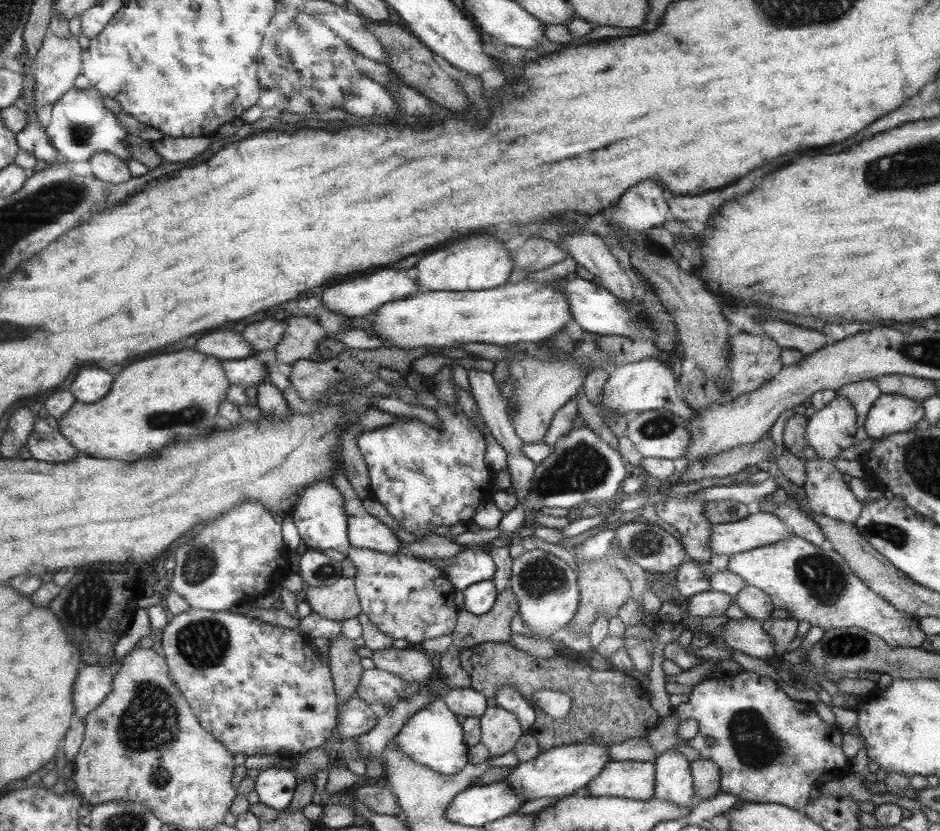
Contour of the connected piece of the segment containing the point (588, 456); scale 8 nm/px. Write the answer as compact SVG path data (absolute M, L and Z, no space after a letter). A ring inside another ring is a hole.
M585 427L571 430L553 447L554 452L534 469L527 495L501 516L497 526L499 531L518 532L525 524L527 514L537 513L539 508L572 509L582 503L586 507L603 508L604 503L613 500L617 488L627 476L625 461L618 452Z

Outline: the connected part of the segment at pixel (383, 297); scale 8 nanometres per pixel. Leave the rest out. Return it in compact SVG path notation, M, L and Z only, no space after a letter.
M378 269L375 273L368 274L360 278L342 282L319 291L323 307L327 307L331 312L339 313L345 317L355 318L355 316L371 315L382 304L393 302L393 300L407 299L411 292L420 291L415 279L407 278L404 269Z

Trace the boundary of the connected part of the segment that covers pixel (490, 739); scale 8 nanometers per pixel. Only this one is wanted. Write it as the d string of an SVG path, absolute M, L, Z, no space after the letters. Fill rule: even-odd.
M497 706L488 707L479 717L480 743L487 748L488 758L510 752L521 736L514 714Z

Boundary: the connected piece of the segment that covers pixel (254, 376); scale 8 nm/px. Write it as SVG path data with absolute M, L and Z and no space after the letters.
M256 356L241 360L219 360L219 363L222 364L227 380L237 387L255 387L266 376L266 364Z

